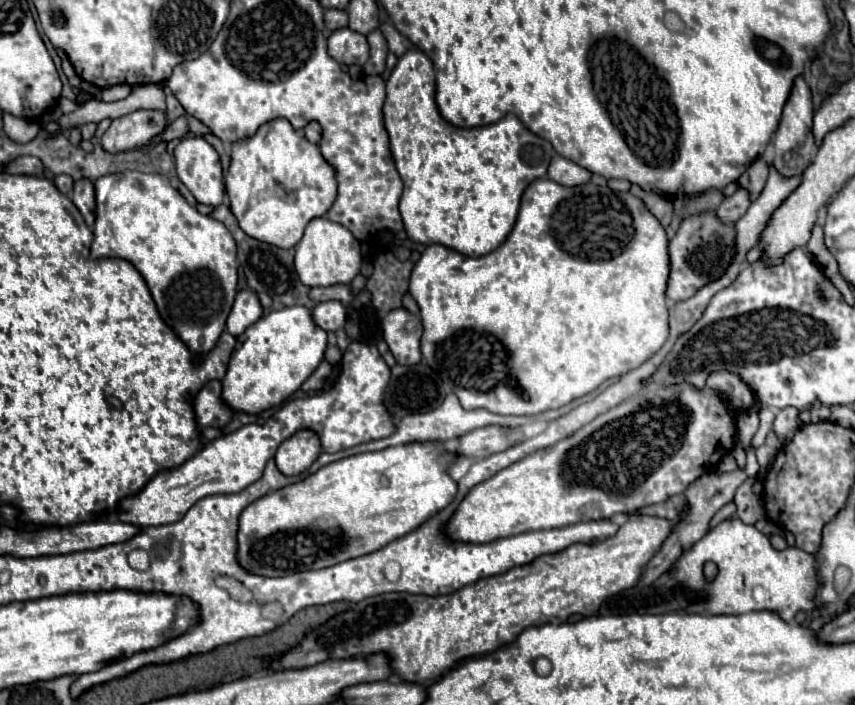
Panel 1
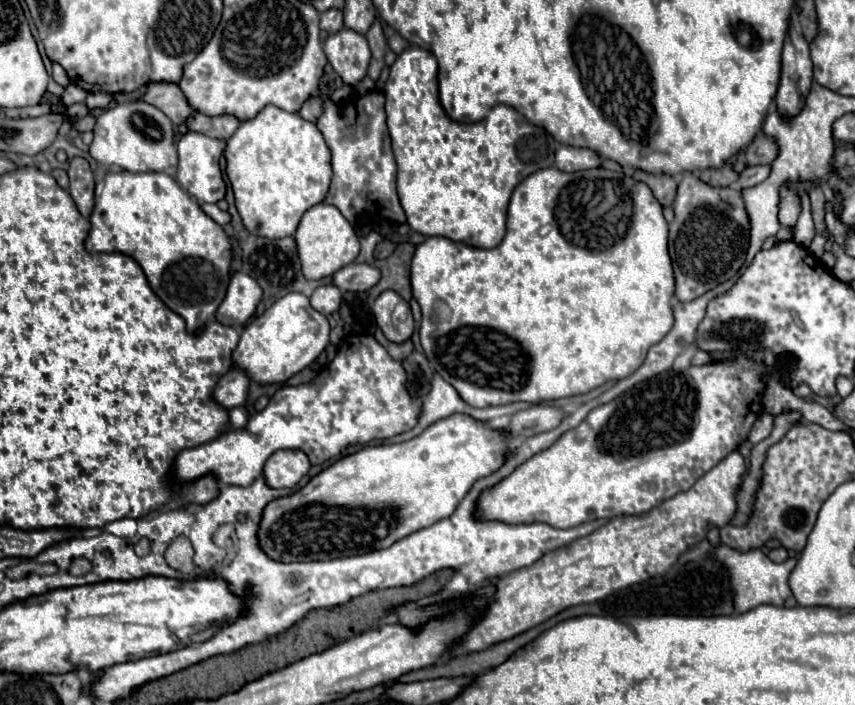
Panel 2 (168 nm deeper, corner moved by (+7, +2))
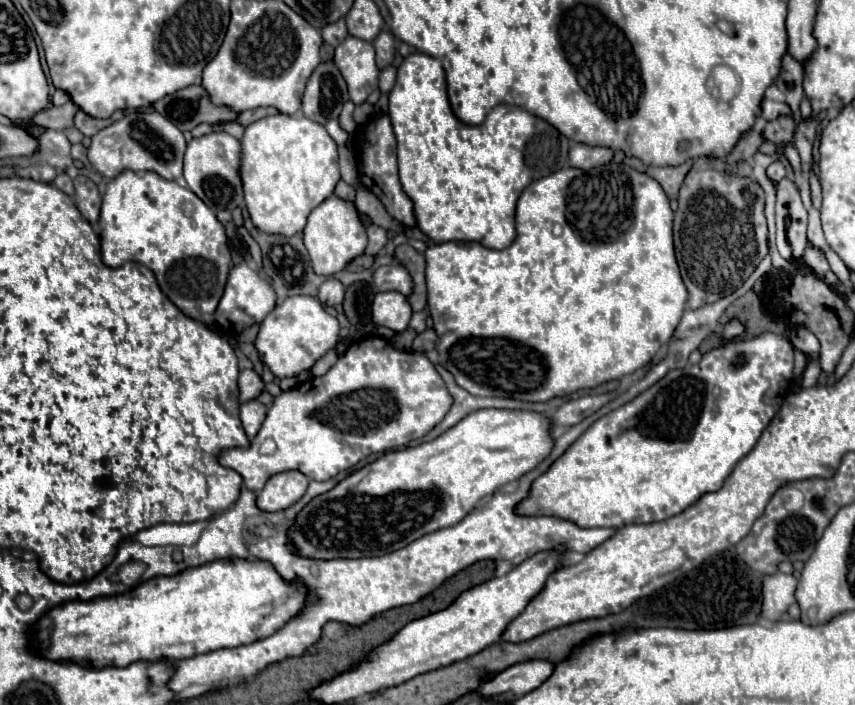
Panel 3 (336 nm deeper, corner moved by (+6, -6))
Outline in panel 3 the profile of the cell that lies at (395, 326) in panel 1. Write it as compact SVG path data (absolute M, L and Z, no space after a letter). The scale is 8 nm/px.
M378 292L372 302L372 320L374 324L388 326L396 332L402 332L412 316L412 308L408 304L408 298L400 292Z

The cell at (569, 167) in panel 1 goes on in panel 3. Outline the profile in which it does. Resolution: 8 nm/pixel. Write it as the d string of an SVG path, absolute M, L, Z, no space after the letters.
M574 144L570 148L568 160L574 168L596 168L596 164L606 164L612 160L614 150L608 146L588 146L588 144Z

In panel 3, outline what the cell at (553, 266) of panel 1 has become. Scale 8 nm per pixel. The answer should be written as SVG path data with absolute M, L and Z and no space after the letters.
M608 162L604 166L584 172L580 168L562 168L546 178L532 182L520 196L516 208L516 240L504 250L492 250L480 242L444 242L426 250L426 284L428 306L434 320L434 330L440 336L438 354L440 364L448 368L456 382L474 396L502 396L526 402L546 402L556 396L566 396L576 390L596 388L608 380L622 378L644 368L670 342L682 312L686 308L688 290L682 282L680 268L672 242L672 208L662 186L648 174L634 170L624 162Z

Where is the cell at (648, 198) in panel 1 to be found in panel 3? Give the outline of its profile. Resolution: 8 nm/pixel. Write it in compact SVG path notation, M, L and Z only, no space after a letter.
M686 160L686 162L680 164L680 166L666 166L666 168L648 166L646 172L660 182L660 186L666 190L666 194L668 194L670 198L674 198L674 196L678 194L678 190L680 190L680 184L682 184L684 176L688 174L690 166L692 166L692 160Z

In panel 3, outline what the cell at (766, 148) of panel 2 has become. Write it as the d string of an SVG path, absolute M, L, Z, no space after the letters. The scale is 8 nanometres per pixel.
M782 114L776 120L766 122L762 136L764 140L770 140L774 144L778 144L778 148L782 146L782 142L790 142L794 136L794 128L796 128L796 120L792 114Z

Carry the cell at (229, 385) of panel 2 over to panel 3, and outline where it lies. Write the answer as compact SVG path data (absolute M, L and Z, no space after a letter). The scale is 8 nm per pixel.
M242 370L238 382L240 382L240 402L258 398L266 388L264 380L260 378L260 374L256 370Z

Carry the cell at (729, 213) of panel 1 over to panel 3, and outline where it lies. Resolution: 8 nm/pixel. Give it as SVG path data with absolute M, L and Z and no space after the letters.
M778 160L778 162L772 162L772 164L768 166L766 174L768 174L768 178L772 178L772 180L782 180L782 178L788 176L788 168L786 168L784 162Z

